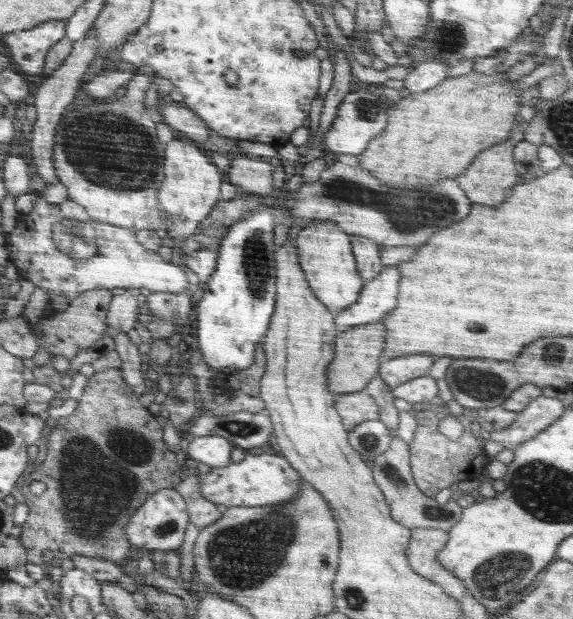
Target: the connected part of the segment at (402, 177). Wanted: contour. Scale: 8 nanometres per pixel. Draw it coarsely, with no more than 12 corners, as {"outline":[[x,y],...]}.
{"outline":[[506,73],[445,78],[391,104],[361,156],[407,191],[462,176],[505,142]]}

